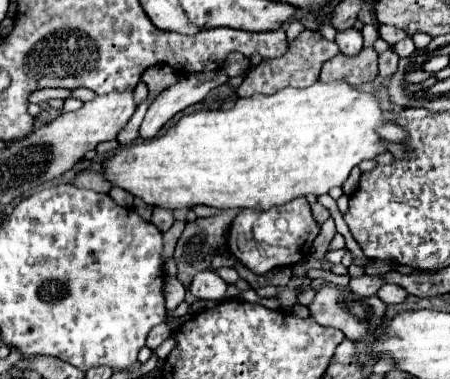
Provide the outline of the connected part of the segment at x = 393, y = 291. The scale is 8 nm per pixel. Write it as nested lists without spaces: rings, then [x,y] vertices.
[[[385,285],[385,287],[381,287],[381,291],[377,295],[387,305],[391,305],[391,303],[401,303],[407,297],[407,291],[403,287],[399,287],[399,285]]]

